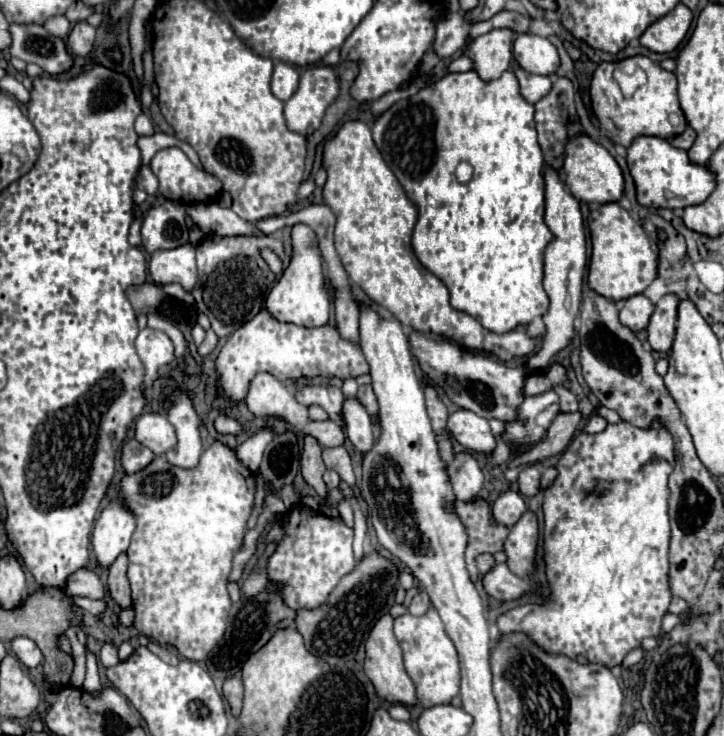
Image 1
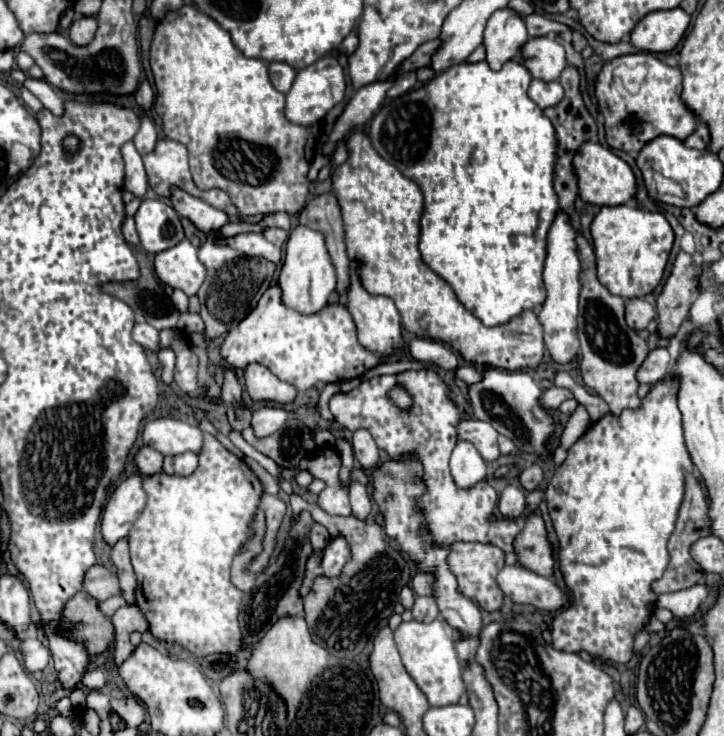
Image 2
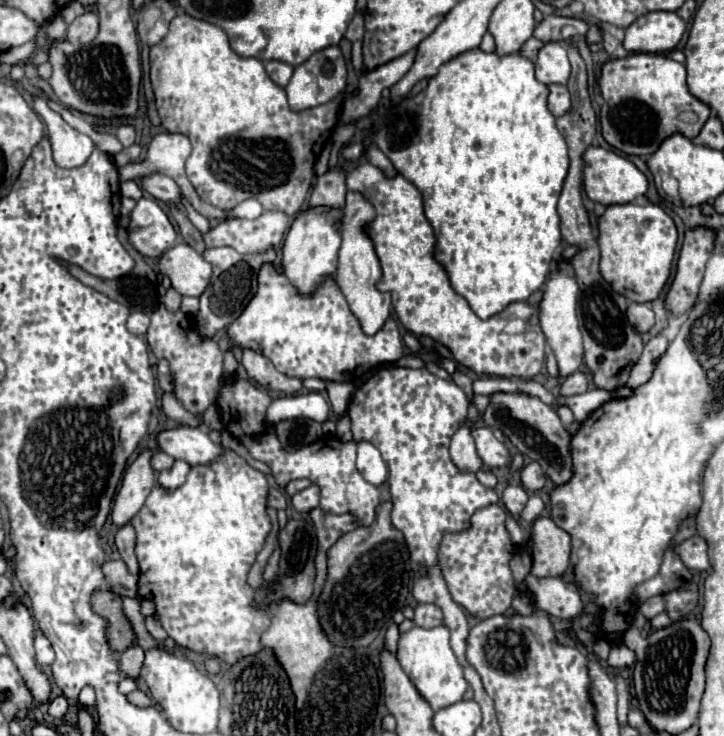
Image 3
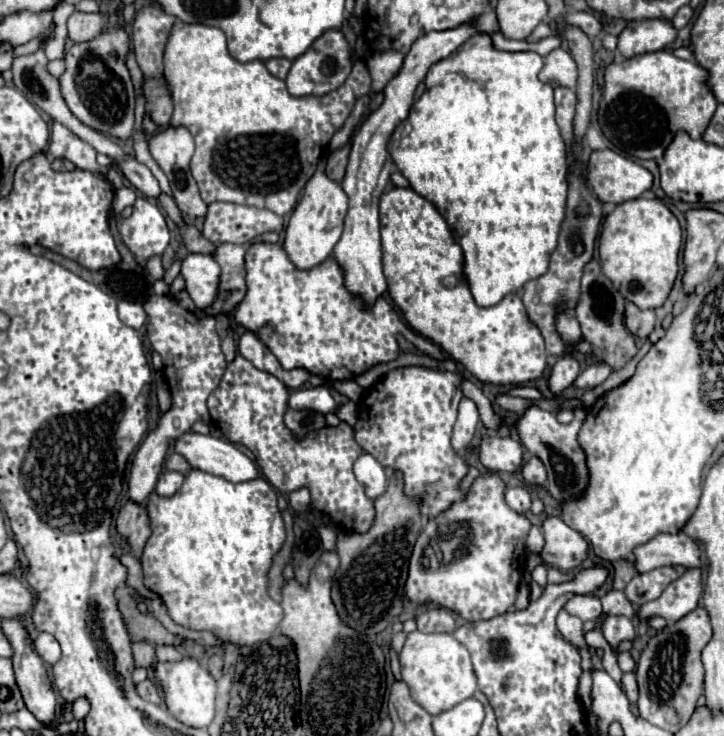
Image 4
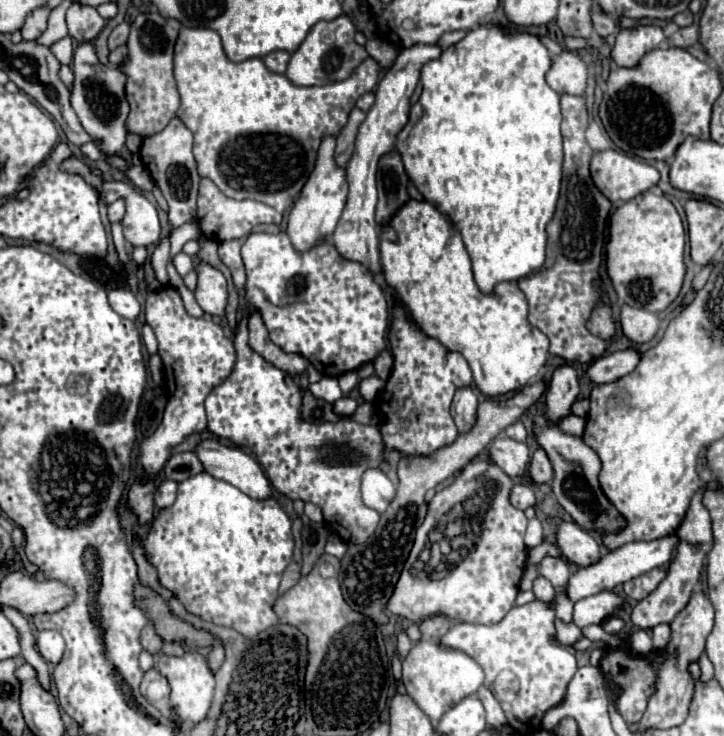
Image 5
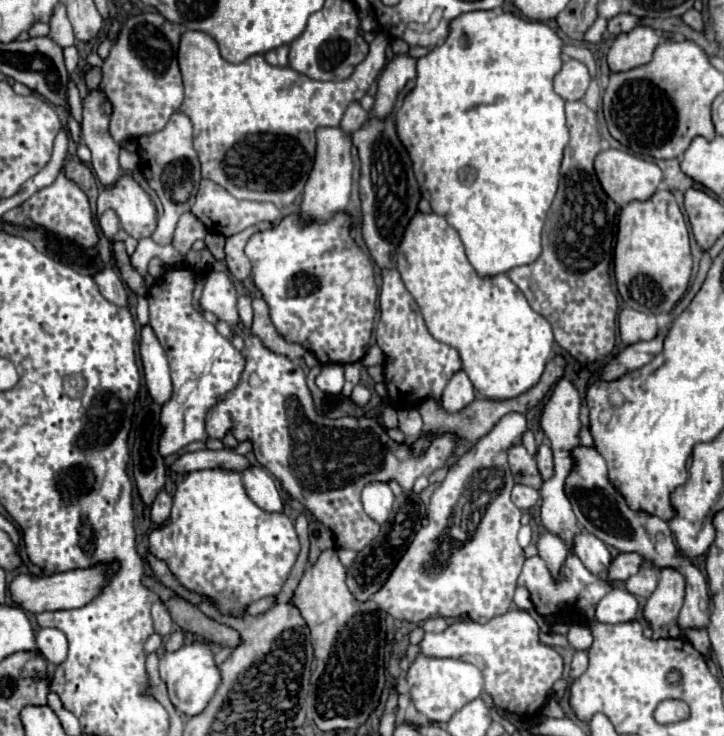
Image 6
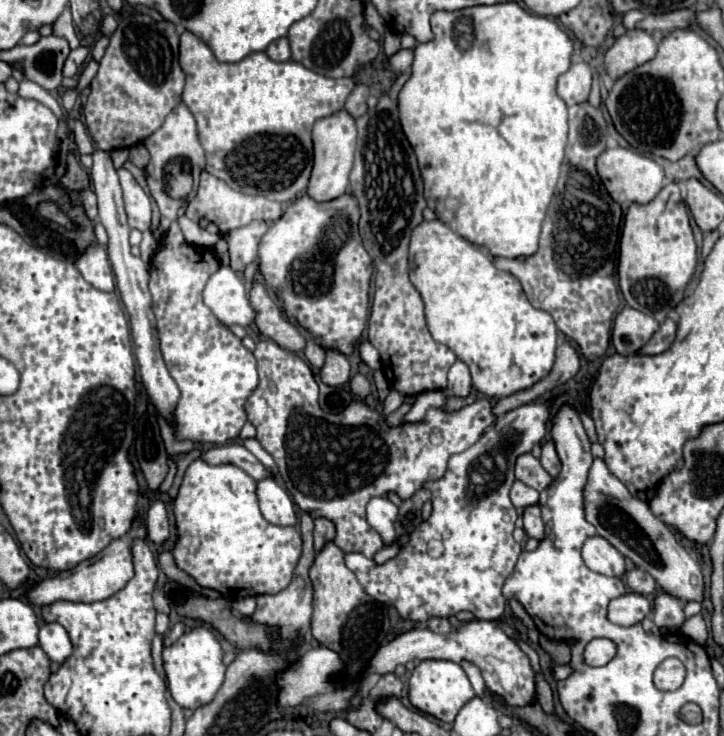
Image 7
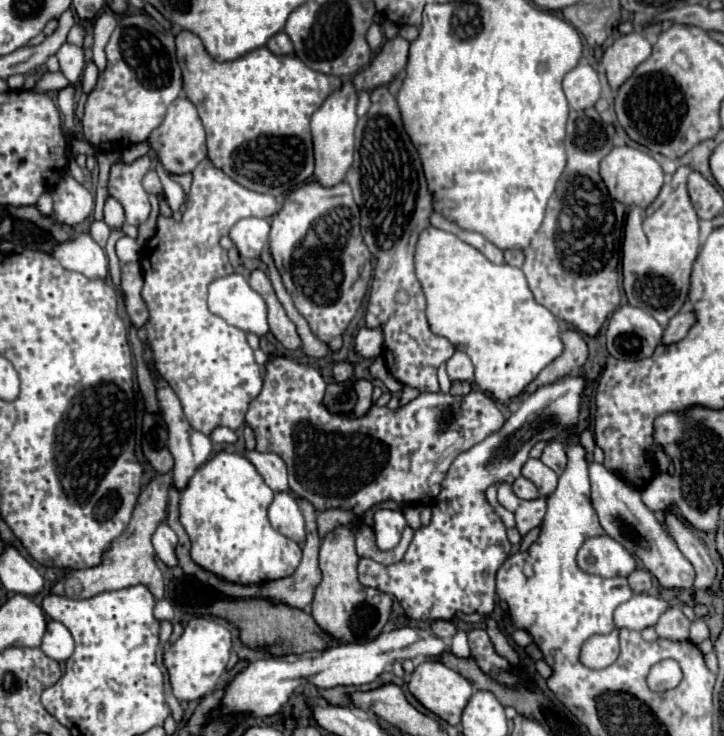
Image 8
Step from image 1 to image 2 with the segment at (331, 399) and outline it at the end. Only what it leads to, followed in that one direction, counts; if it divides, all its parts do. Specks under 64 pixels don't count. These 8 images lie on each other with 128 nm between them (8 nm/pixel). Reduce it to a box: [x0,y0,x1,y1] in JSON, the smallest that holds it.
[330,370,520,552]

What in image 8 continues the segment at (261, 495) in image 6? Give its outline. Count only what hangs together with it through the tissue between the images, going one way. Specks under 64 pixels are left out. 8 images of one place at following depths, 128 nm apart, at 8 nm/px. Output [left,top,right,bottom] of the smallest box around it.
[268,492,306,544]

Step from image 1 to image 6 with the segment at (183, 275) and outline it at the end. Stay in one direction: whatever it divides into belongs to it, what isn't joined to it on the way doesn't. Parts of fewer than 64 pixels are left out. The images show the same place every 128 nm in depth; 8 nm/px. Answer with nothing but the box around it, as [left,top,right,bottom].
[200,270,240,326]

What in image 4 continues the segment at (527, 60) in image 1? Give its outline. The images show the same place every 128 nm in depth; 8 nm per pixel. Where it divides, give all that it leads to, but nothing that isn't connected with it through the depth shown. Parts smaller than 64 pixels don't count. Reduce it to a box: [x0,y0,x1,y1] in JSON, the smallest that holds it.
[540,48,578,88]

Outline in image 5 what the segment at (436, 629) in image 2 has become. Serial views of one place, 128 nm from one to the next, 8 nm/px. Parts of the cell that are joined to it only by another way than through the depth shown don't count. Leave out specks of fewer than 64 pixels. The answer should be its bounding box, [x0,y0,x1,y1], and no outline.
[402,640,484,720]

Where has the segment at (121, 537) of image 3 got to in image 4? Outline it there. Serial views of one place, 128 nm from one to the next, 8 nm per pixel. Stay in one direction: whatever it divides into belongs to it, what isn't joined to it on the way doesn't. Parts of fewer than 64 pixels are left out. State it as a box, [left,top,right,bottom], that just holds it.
[116,500,152,558]

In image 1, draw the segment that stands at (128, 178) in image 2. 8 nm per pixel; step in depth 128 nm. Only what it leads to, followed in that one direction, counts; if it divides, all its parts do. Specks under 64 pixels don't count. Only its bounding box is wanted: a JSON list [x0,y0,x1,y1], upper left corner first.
[136,166,158,196]

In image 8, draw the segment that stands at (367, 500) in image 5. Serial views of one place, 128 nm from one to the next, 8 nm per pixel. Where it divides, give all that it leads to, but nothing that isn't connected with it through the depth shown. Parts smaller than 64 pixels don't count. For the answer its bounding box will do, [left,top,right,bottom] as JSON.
[374,510,406,550]

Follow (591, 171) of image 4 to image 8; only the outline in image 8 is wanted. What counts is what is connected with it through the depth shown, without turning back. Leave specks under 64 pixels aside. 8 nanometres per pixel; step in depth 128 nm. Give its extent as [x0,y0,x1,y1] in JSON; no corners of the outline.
[600,146,664,208]

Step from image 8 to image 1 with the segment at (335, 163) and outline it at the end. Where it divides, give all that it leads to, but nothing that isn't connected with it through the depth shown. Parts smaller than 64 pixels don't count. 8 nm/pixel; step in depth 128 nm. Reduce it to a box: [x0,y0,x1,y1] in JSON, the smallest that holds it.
[266,224,330,328]

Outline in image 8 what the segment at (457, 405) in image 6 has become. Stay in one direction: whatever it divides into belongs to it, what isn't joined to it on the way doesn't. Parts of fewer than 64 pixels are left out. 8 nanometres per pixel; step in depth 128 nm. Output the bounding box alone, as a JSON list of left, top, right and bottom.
[446,350,474,382]

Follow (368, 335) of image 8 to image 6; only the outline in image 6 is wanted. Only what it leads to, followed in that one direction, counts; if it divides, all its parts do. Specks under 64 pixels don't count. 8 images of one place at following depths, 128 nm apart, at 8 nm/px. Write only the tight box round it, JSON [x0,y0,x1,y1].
[362,344,384,366]

